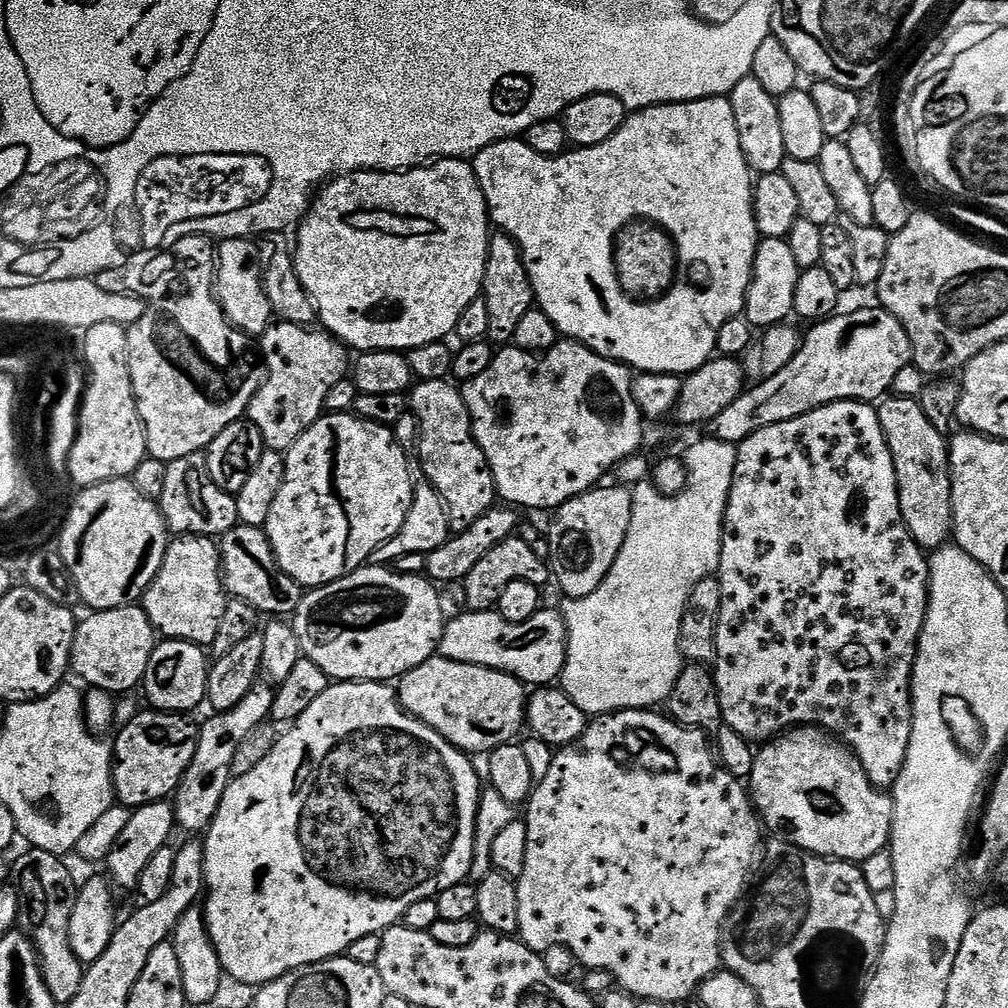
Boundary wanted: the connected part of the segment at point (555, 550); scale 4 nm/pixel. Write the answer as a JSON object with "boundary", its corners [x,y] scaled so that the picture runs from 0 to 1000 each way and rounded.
{"boundary":[[[619,482],[599,483],[586,484],[551,505],[542,528],[547,570],[564,595],[576,595],[593,585],[609,562],[609,554],[613,554],[625,526],[627,488]]]}

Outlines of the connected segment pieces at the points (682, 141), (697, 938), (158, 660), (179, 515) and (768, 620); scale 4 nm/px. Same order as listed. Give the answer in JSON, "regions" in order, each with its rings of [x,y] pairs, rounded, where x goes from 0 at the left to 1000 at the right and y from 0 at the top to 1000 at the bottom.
{"regions":[[[[705,95],[676,103],[654,103],[628,110],[621,115],[616,127],[595,143],[568,146],[552,155],[532,152],[516,137],[495,139],[473,151],[467,156],[466,162],[482,196],[485,219],[515,244],[528,281],[531,301],[542,312],[542,315],[550,319],[557,334],[574,337],[594,353],[622,361],[632,370],[652,369],[678,375],[695,365],[701,357],[707,356],[713,327],[720,318],[733,314],[738,309],[750,246],[756,237],[750,226],[746,203],[748,172],[742,166],[740,153],[736,153],[736,137],[732,137],[732,121],[728,121],[726,100],[722,95]]],[[[623,702],[620,706],[592,710],[570,736],[559,739],[549,749],[546,765],[529,781],[522,798],[522,859],[512,873],[514,929],[523,940],[537,946],[543,945],[543,940],[564,940],[568,950],[576,952],[580,961],[601,962],[608,973],[632,993],[652,992],[667,998],[682,988],[689,989],[694,977],[715,959],[714,931],[718,915],[727,901],[735,896],[738,880],[739,885],[743,880],[742,868],[756,841],[756,814],[739,779],[712,757],[703,731],[701,734],[698,731],[701,729],[693,722],[678,722],[662,709],[654,710],[653,707],[651,704]]],[[[160,634],[149,649],[148,660],[143,666],[141,686],[147,689],[147,694],[151,697],[148,699],[154,705],[190,708],[198,697],[201,699],[206,693],[207,662],[207,648],[199,640],[190,639],[187,635]]],[[[202,448],[185,450],[185,454],[166,457],[164,478],[157,499],[168,529],[179,532],[217,534],[239,519],[233,491],[220,487],[212,474],[208,474],[206,453]]],[[[832,397],[832,398],[831,398],[831,399],[827,399],[827,400],[826,400],[826,401],[816,401],[816,402],[815,402],[815,404],[814,404],[814,405],[809,405],[809,406],[808,406],[808,407],[804,407],[804,408],[803,408],[803,409],[801,409],[801,410],[800,410],[800,411],[796,411],[796,412],[795,412],[795,413],[793,413],[793,414],[792,414],[792,415],[784,415],[784,419],[772,419],[772,420],[771,420],[771,421],[769,421],[769,422],[768,422],[768,423],[760,423],[760,424],[759,424],[759,425],[757,425],[757,426],[756,426],[756,427],[752,427],[752,428],[751,428],[751,429],[749,429],[749,430],[748,430],[748,431],[744,431],[744,432],[743,432],[743,433],[741,433],[741,435],[740,435],[740,436],[739,436],[739,437],[738,437],[738,438],[736,438],[736,438],[735,438],[735,439],[734,439],[734,441],[732,441],[732,443],[731,443],[731,446],[730,446],[730,461],[729,461],[729,462],[728,462],[728,474],[727,474],[727,475],[726,475],[726,481],[725,481],[725,482],[724,482],[724,490],[723,490],[723,491],[722,491],[722,497],[721,497],[721,498],[720,498],[720,510],[719,510],[719,511],[718,511],[718,529],[717,529],[717,530],[716,530],[716,534],[715,534],[715,535],[714,535],[714,537],[715,537],[715,538],[716,538],[716,550],[715,550],[715,551],[714,551],[714,565],[713,565],[713,568],[712,568],[712,574],[713,574],[713,576],[714,576],[714,580],[715,580],[715,581],[716,581],[716,601],[715,601],[715,602],[714,602],[714,608],[713,608],[713,609],[712,609],[712,625],[711,625],[711,626],[710,626],[710,653],[709,653],[709,656],[708,656],[708,670],[709,670],[709,673],[710,673],[710,684],[711,684],[711,685],[712,685],[712,696],[713,696],[713,697],[714,697],[714,699],[715,699],[715,700],[716,700],[716,714],[717,714],[717,717],[718,717],[718,718],[719,718],[719,719],[722,719],[722,721],[723,721],[723,722],[725,722],[725,724],[730,724],[730,725],[731,725],[731,726],[732,726],[732,728],[734,728],[734,729],[735,729],[735,730],[736,730],[736,732],[738,732],[738,733],[739,733],[739,734],[741,734],[741,735],[743,735],[743,736],[750,736],[750,734],[754,734],[754,735],[753,735],[753,736],[761,736],[761,735],[763,735],[763,734],[765,734],[765,733],[767,733],[767,732],[769,732],[769,731],[771,731],[771,730],[773,730],[773,729],[775,729],[775,727],[777,727],[777,726],[778,726],[778,725],[779,725],[779,724],[782,724],[782,723],[785,723],[785,722],[786,722],[786,721],[787,721],[787,720],[809,720],[809,721],[811,721],[811,722],[815,722],[815,723],[817,723],[817,725],[818,725],[818,726],[824,726],[824,727],[825,727],[825,729],[826,729],[826,730],[828,730],[828,731],[830,731],[830,732],[832,732],[832,733],[833,733],[833,734],[834,734],[834,735],[836,735],[836,737],[838,737],[838,738],[840,738],[840,739],[841,739],[841,741],[842,741],[842,742],[844,742],[844,743],[845,743],[845,745],[846,745],[846,746],[848,746],[848,747],[849,747],[849,750],[850,750],[850,752],[852,752],[852,754],[853,754],[853,758],[854,758],[854,759],[855,759],[855,761],[857,761],[857,763],[858,763],[858,764],[859,764],[859,768],[860,768],[860,769],[861,769],[861,771],[862,771],[862,772],[863,772],[863,776],[864,776],[864,777],[865,777],[865,778],[866,778],[866,780],[868,780],[868,781],[869,781],[869,782],[871,782],[871,783],[874,783],[874,784],[884,784],[884,783],[885,783],[885,782],[886,782],[886,781],[888,781],[888,779],[889,779],[889,773],[890,773],[890,772],[891,772],[891,768],[892,768],[892,767],[893,767],[893,765],[894,765],[894,764],[895,764],[895,760],[896,760],[896,759],[897,759],[897,753],[898,753],[898,752],[899,752],[899,748],[900,748],[900,747],[901,747],[901,741],[902,741],[902,740],[903,740],[903,728],[904,728],[904,727],[905,727],[905,662],[906,662],[906,661],[907,661],[907,657],[908,657],[908,656],[909,656],[909,642],[910,642],[910,641],[912,641],[912,640],[913,640],[913,630],[914,630],[914,629],[915,629],[915,625],[916,625],[916,624],[917,624],[917,614],[918,614],[918,613],[919,613],[919,609],[920,609],[920,608],[921,608],[921,557],[922,557],[922,553],[921,553],[921,552],[920,552],[920,551],[919,551],[919,548],[918,548],[918,545],[915,545],[915,544],[912,544],[912,543],[911,543],[911,541],[909,541],[909,539],[908,539],[908,538],[907,538],[907,534],[906,534],[906,533],[905,533],[905,531],[904,531],[904,530],[903,530],[903,526],[902,526],[902,525],[901,525],[901,524],[900,524],[900,523],[899,523],[899,522],[898,522],[898,521],[897,521],[897,515],[896,515],[896,514],[895,514],[895,506],[894,506],[894,505],[893,505],[893,495],[892,495],[892,494],[891,494],[891,482],[890,482],[890,481],[889,481],[889,467],[888,467],[888,466],[887,466],[887,454],[886,454],[886,453],[885,453],[885,451],[884,451],[884,450],[883,450],[883,442],[882,442],[882,441],[881,441],[881,439],[880,439],[880,438],[879,438],[879,435],[878,435],[878,434],[877,434],[877,428],[876,428],[876,427],[875,427],[875,423],[874,423],[874,422],[873,422],[873,410],[872,410],[872,408],[870,408],[870,406],[869,406],[869,405],[868,405],[868,404],[866,404],[866,402],[865,402],[865,401],[864,401],[864,400],[861,400],[861,399],[854,399],[854,398],[851,398],[851,397]]]]}

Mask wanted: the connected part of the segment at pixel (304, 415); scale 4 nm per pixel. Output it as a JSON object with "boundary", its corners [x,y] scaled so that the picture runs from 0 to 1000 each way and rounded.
{"boundary":[[[274,319],[257,334],[256,345],[260,350],[261,364],[262,361],[266,364],[266,373],[264,369],[244,413],[256,423],[263,445],[285,449],[290,439],[317,416],[323,390],[346,372],[346,346],[324,328],[313,327],[310,323]]]}

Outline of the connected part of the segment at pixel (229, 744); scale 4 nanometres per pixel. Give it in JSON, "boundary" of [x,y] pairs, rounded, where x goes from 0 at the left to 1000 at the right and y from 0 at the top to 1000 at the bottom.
{"boundary":[[[254,677],[242,692],[230,703],[215,705],[206,715],[198,718],[196,744],[192,744],[192,752],[179,773],[179,781],[173,787],[173,801],[176,818],[187,827],[198,827],[210,816],[212,808],[220,796],[220,788],[224,788],[226,779],[231,773],[229,757],[237,738],[248,724],[263,717],[270,709],[271,680],[266,677]]]}

